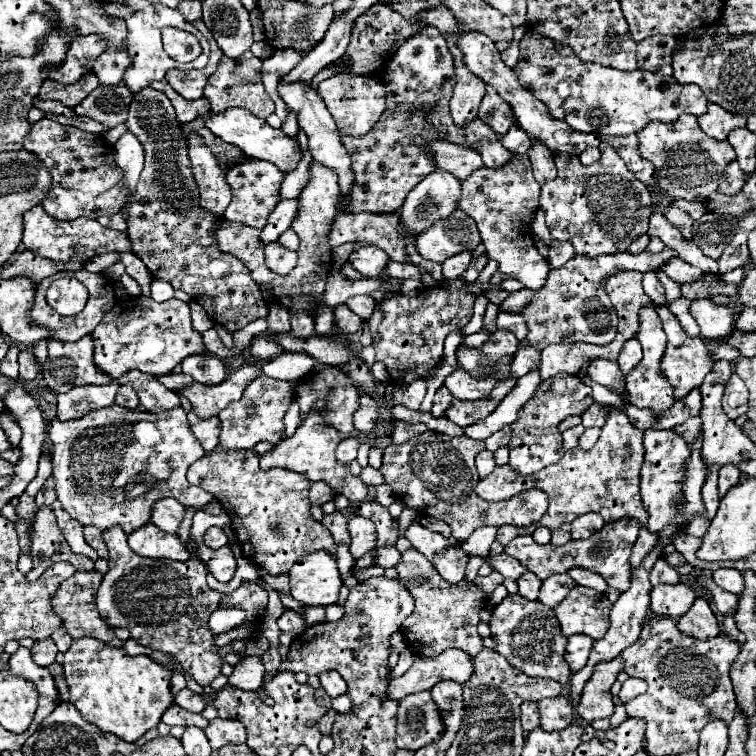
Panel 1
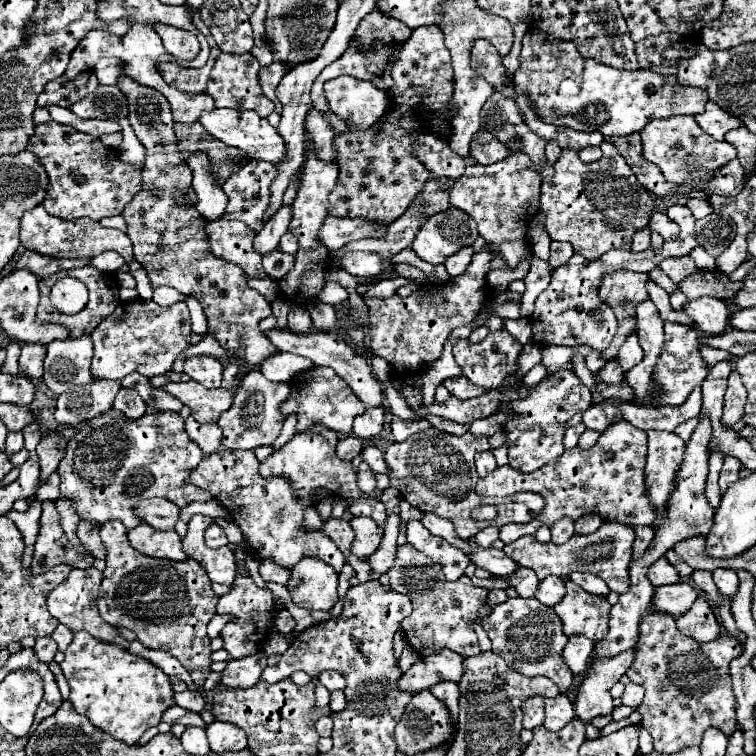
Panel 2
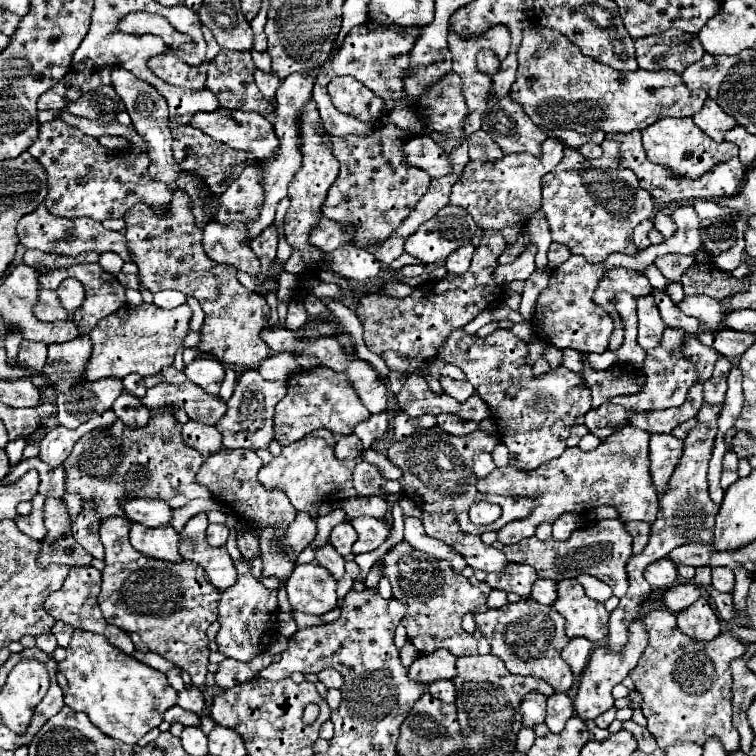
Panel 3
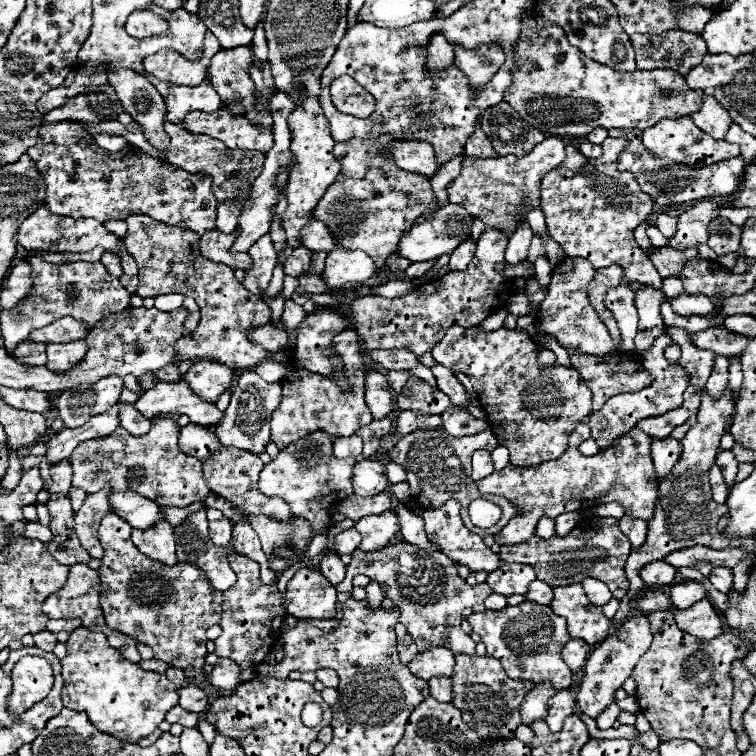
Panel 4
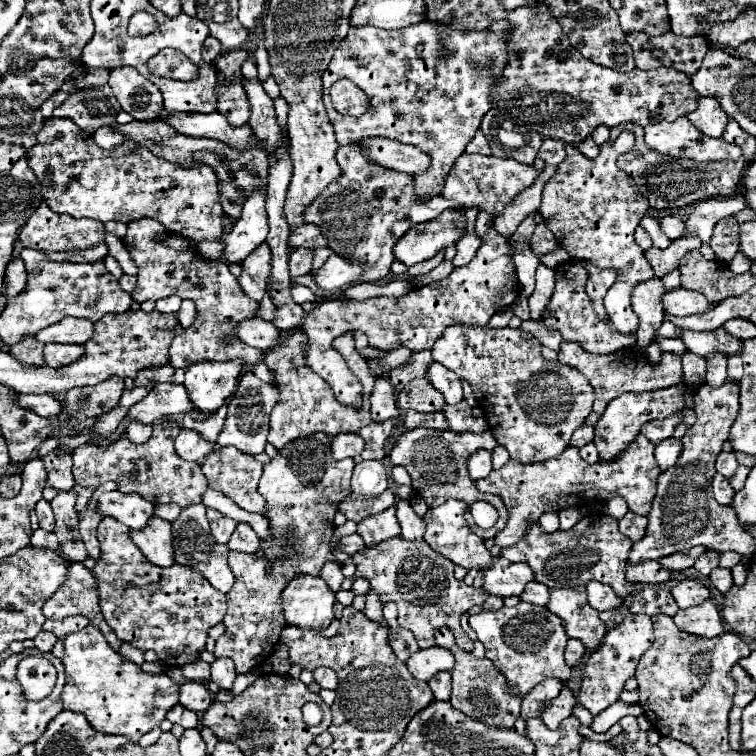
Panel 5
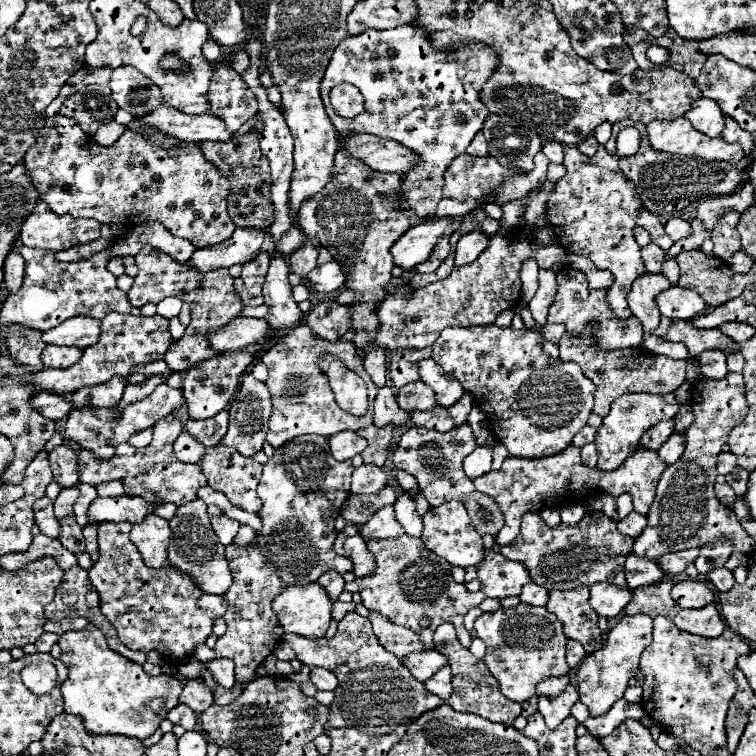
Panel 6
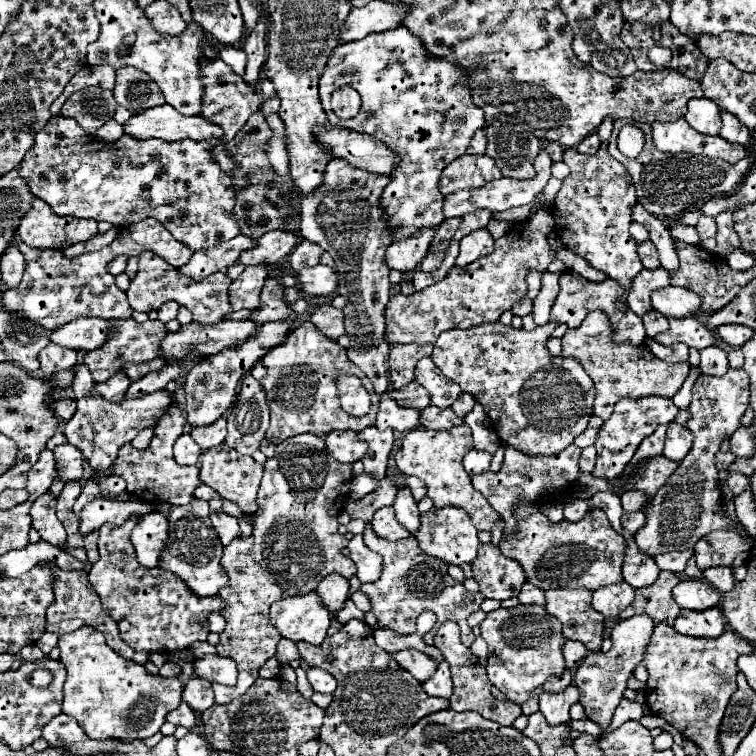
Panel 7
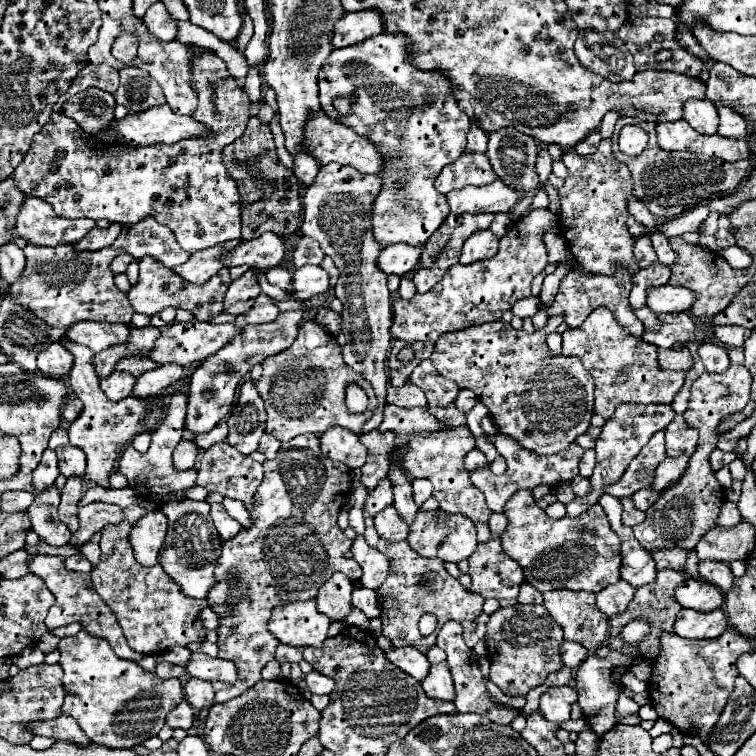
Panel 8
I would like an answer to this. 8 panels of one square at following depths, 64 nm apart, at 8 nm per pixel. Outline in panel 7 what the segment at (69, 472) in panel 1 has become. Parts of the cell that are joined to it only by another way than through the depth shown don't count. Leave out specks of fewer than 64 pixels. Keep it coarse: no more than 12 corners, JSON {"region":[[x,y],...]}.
{"region":[[178,404],[140,452],[124,444],[110,474],[152,506],[188,504],[198,466],[180,466],[172,446],[186,418]]}

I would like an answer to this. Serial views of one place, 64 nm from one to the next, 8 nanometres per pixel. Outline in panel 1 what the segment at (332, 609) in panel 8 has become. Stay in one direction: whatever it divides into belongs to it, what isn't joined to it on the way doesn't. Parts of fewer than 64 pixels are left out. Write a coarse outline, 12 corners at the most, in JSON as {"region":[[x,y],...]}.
{"region":[[216,450],[188,480],[232,518],[256,568],[278,576],[334,538],[306,476]]}

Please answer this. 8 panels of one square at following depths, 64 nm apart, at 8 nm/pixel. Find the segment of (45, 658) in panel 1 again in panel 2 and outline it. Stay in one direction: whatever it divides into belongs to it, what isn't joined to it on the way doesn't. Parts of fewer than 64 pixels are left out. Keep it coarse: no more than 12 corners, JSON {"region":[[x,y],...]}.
{"region":[[36,638],[34,652],[42,662],[52,662],[58,646],[52,638]]}

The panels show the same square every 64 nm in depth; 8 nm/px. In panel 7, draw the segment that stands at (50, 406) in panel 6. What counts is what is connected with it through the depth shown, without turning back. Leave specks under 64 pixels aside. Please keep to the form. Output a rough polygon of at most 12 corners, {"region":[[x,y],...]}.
{"region":[[54,400],[54,414],[70,420],[76,412],[74,400]]}

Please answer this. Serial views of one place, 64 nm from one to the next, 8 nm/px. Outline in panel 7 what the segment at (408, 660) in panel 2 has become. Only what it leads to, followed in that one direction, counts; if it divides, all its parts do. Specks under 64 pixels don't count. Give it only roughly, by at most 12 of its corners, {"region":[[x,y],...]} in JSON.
{"region":[[386,628],[374,630],[376,644],[394,654],[402,648],[422,650],[420,634],[402,636]]}

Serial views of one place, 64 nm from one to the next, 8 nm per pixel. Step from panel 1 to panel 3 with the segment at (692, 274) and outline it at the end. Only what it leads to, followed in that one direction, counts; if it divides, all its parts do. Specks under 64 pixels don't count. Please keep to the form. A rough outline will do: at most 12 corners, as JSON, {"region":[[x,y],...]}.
{"region":[[692,254],[658,256],[654,264],[668,280],[680,280]]}

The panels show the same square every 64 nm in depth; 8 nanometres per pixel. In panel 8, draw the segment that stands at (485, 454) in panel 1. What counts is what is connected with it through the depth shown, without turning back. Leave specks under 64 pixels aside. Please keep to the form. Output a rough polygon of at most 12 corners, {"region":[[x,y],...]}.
{"region":[[478,448],[464,458],[466,470],[486,466],[486,456]]}

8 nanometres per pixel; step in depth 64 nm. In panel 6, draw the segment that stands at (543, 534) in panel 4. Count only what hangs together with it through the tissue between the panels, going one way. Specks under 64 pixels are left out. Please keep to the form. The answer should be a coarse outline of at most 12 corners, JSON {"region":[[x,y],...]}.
{"region":[[544,508],[540,512],[548,526],[560,524],[558,508]]}

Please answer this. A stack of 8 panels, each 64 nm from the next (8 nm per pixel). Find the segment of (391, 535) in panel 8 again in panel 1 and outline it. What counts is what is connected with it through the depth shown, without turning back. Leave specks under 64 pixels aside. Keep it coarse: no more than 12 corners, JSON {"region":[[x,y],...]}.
{"region":[[352,516],[350,554],[364,556],[376,544],[374,522]]}

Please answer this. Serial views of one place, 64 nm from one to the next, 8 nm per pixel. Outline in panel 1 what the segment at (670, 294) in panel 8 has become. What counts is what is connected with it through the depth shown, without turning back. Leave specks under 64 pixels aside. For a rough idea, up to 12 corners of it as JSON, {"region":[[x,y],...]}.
{"region":[[694,300],[690,314],[708,340],[724,340],[734,330],[728,306]]}

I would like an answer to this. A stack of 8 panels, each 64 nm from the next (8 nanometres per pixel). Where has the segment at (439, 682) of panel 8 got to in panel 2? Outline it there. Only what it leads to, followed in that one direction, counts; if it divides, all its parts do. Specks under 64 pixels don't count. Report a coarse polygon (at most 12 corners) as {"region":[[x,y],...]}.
{"region":[[440,682],[430,692],[448,706],[452,718],[458,718],[456,682]]}

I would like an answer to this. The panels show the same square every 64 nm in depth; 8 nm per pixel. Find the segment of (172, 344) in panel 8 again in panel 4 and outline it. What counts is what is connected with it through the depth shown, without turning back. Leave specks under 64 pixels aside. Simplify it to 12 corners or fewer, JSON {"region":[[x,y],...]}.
{"region":[[272,322],[250,332],[270,354],[288,348],[288,332]]}

